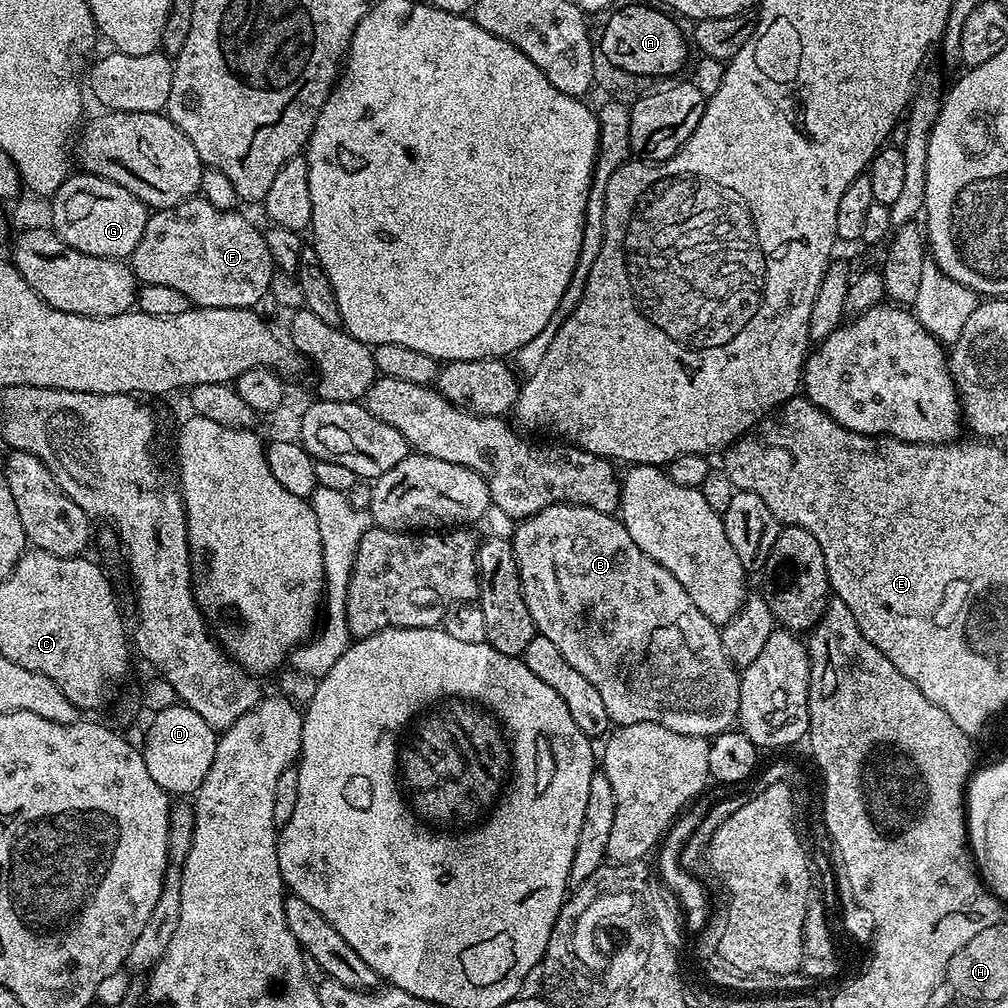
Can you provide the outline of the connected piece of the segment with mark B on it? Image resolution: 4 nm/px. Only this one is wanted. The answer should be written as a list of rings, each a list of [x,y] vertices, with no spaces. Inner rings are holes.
[[[551,504],[538,514],[525,516],[515,527],[516,533],[511,533],[510,536],[512,549],[518,562],[522,594],[526,598],[526,606],[530,610],[530,618],[536,624],[537,633],[550,638],[550,642],[554,642],[554,646],[562,650],[562,658],[566,658],[566,662],[570,662],[570,666],[574,666],[578,674],[583,674],[598,689],[598,694],[606,705],[606,714],[613,725],[654,722],[678,734],[711,738],[719,732],[729,731],[737,723],[740,715],[740,672],[724,652],[720,628],[710,622],[710,618],[706,618],[706,614],[702,614],[698,606],[694,606],[694,598],[686,594],[682,582],[678,582],[678,578],[674,578],[670,570],[654,562],[646,553],[638,550],[638,546],[634,546],[634,538],[630,538],[623,523],[615,515],[581,504]]]

